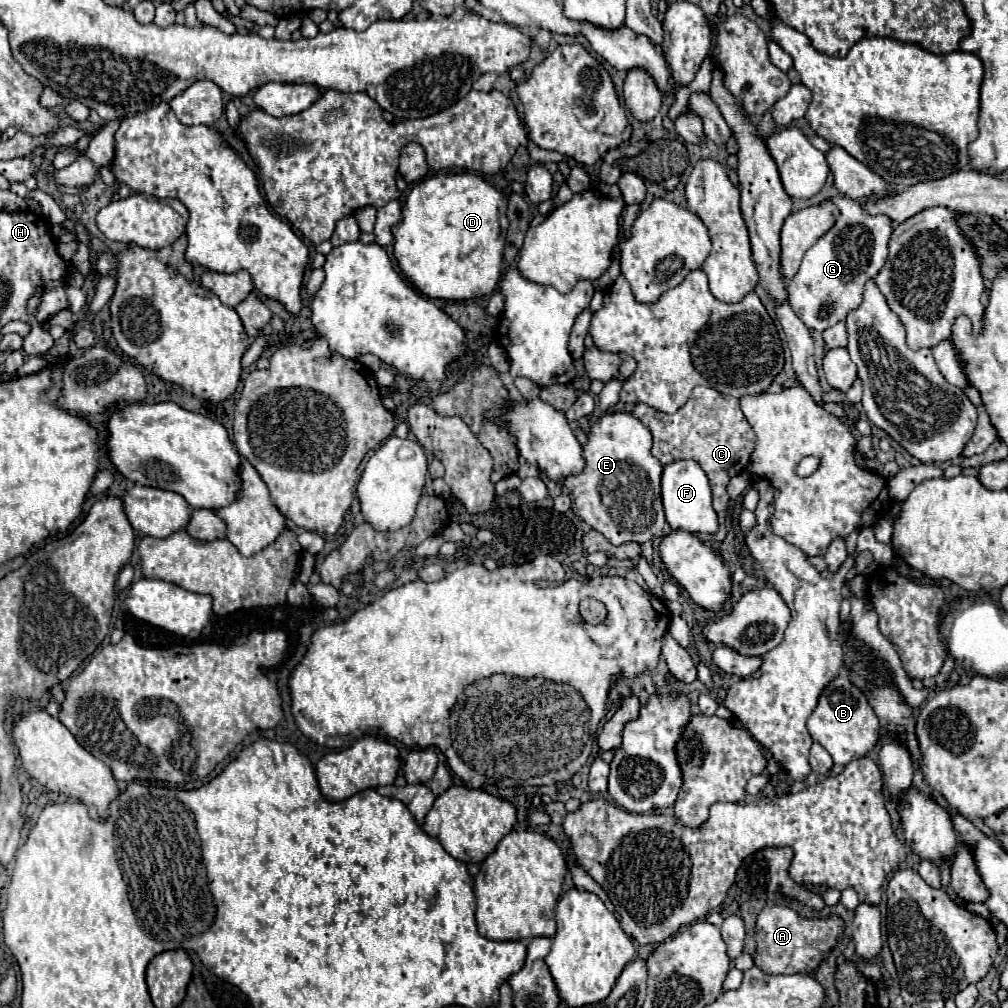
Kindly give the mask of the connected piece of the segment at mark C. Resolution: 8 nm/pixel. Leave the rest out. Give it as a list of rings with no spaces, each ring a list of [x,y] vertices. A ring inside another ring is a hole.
[[[696,386],[690,400],[674,414],[664,414],[646,404],[636,404],[632,414],[644,426],[650,428],[654,436],[652,454],[664,466],[676,460],[686,460],[686,458],[696,460],[710,480],[712,496],[714,496],[714,510],[716,512],[726,510],[730,502],[726,486],[732,476],[740,474],[748,466],[750,454],[754,450],[754,442],[756,442],[752,426],[748,424],[746,416],[740,410],[740,400],[734,396],[726,396],[708,386]],[[736,432],[742,432],[742,434],[736,434]]]

